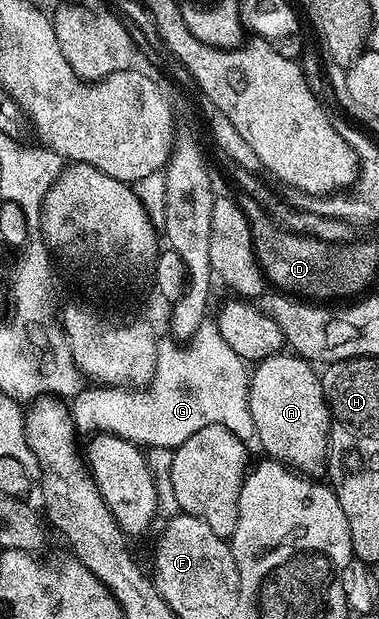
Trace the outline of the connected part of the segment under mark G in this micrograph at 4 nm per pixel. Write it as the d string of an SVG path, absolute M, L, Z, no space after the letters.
M207 320L202 322L187 344L179 344L170 338L158 342L157 362L146 388L135 390L127 387L105 387L98 392L102 394L83 392L70 400L70 415L74 429L79 435L118 435L146 448L175 450L193 433L212 426L228 428L238 439L250 442L255 439L255 425L252 424L250 410L249 375L247 363L228 347L217 323Z

